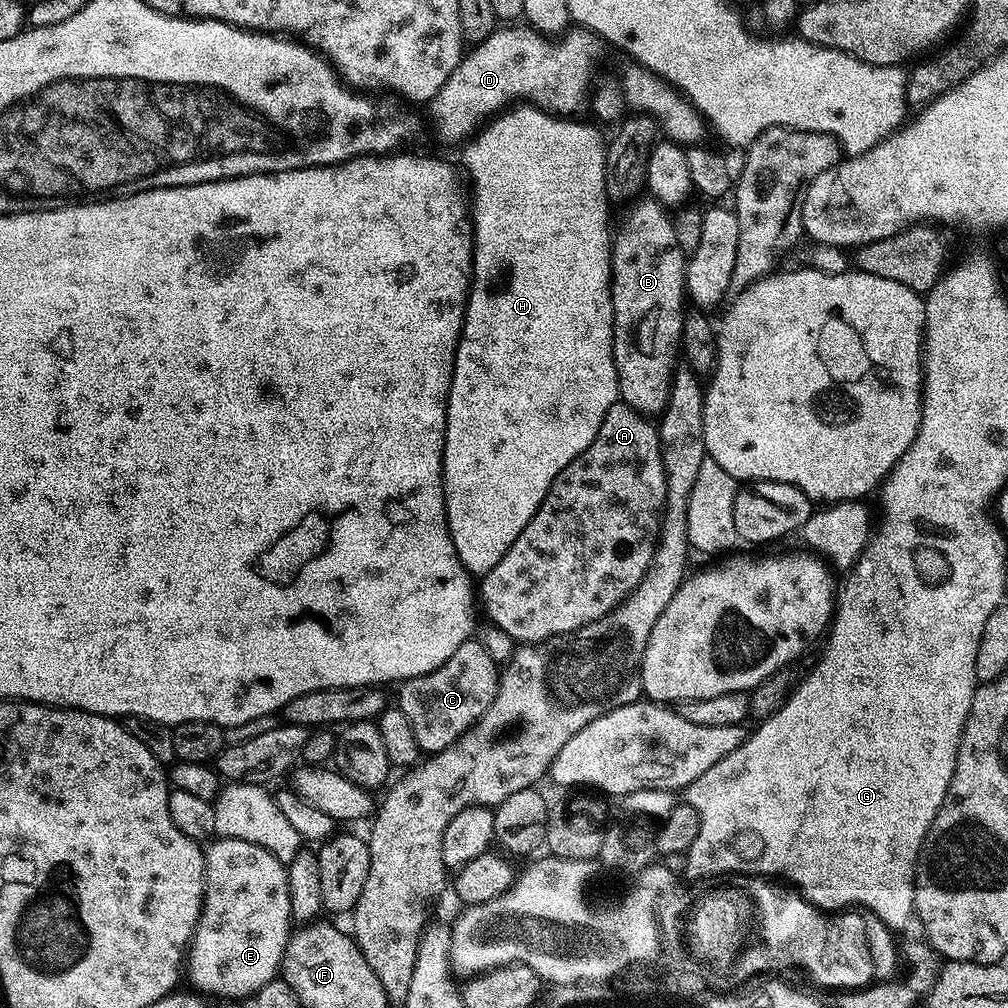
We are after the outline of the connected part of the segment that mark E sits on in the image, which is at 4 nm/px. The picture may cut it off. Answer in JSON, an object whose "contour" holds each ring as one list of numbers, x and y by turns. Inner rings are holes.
{"contour":[[213,839,204,853,204,905,192,943,186,949,186,980,193,984,189,985,208,998,225,996,228,1000,247,1001,266,982,277,979,293,928,287,867,270,850,254,846,254,842]]}

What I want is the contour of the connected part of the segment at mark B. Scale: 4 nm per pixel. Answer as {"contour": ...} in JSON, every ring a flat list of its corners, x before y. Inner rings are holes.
{"contour":[[651,198,644,199,625,218,620,233,617,231,612,241,612,349,618,370,620,400,629,404,634,411,656,418,668,404,672,377,678,368,676,360,678,364,682,318,686,307,686,253,674,238,672,216,664,213,667,212,665,205]]}

